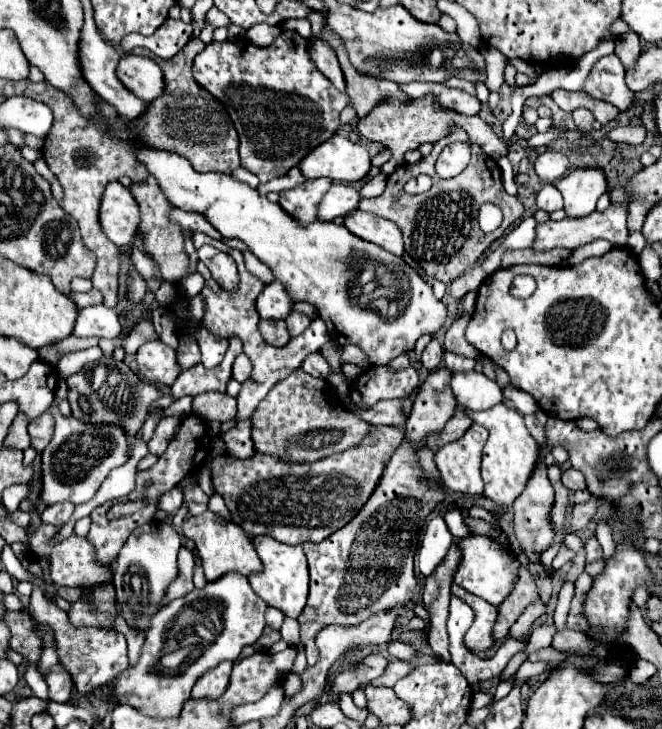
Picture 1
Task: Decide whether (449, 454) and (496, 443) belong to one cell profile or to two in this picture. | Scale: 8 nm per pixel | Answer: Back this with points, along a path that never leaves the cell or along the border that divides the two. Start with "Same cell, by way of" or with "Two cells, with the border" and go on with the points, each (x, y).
Two cells, with the border (474, 423), (488, 430), (488, 438), (482, 451), (481, 476), (484, 480), (484, 492), (482, 494)

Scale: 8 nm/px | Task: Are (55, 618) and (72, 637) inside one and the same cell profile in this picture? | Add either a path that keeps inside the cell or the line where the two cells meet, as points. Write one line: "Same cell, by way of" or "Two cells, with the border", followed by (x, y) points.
Same cell, by way of (67, 626)

